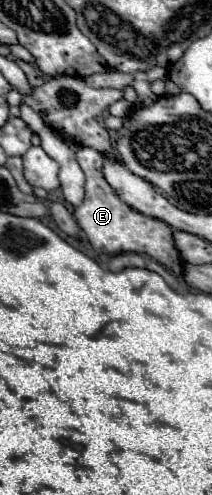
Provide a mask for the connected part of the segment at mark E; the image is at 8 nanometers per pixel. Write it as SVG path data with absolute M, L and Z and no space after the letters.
M81 147L77 151L77 161L87 177L85 181L85 199L83 203L75 209L75 219L81 225L81 229L87 235L87 241L93 245L97 253L107 251L111 255L117 253L139 253L139 255L149 255L157 259L161 265L165 265L169 271L175 275L183 273L183 261L179 251L175 249L173 233L171 227L155 217L147 217L139 211L133 211L129 205L121 203L121 199L111 191L107 179L101 175L101 163L103 155L95 149Z

